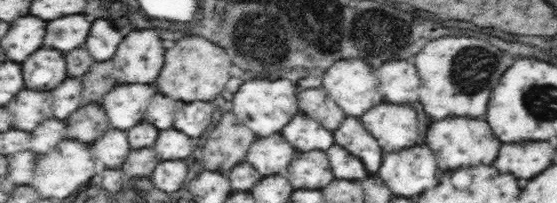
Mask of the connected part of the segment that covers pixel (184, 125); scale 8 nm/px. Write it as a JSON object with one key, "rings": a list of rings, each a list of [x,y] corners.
{"rings":[[[183,103],[175,111],[175,129],[189,137],[201,137],[213,117],[211,103]]]}

